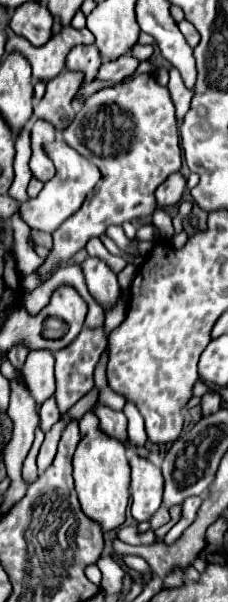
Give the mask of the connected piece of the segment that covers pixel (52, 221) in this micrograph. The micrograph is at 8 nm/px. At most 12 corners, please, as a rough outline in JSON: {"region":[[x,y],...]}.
{"region":[[61,137],[45,149],[57,175],[21,205],[53,233],[81,209],[101,173]]}

